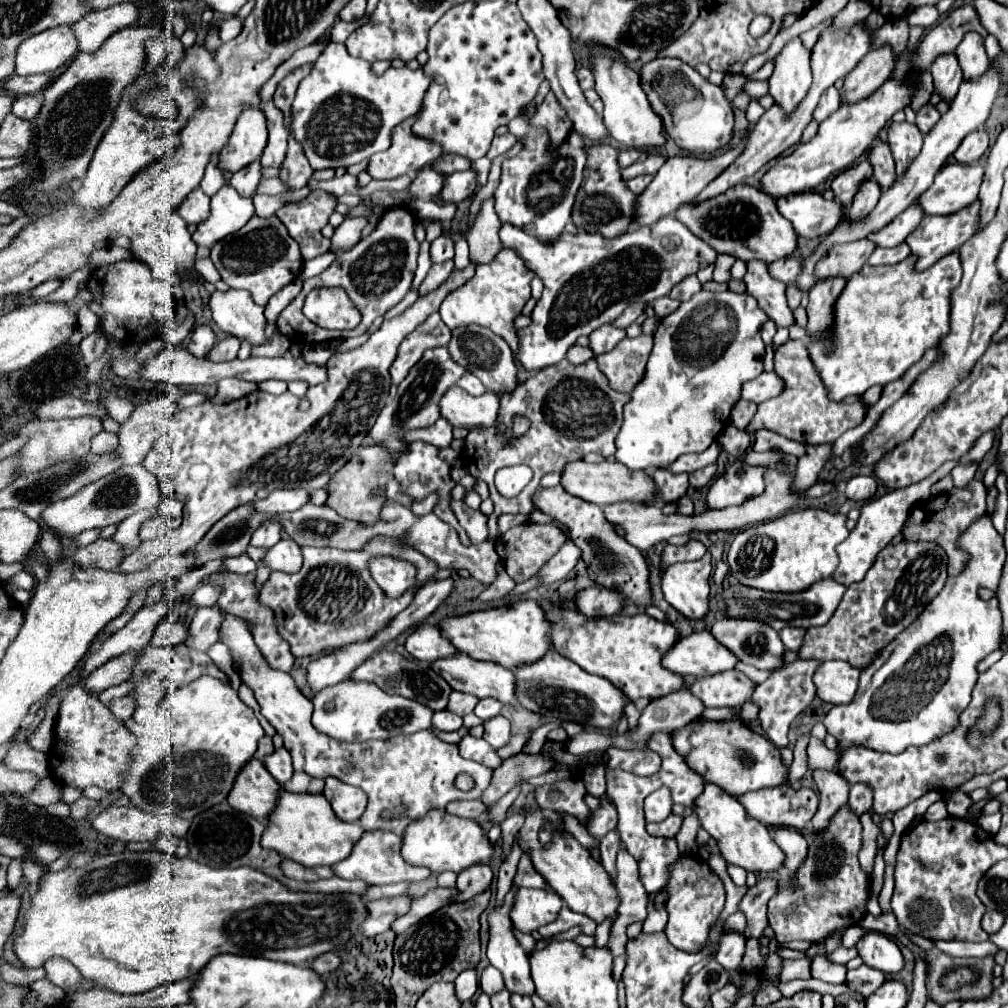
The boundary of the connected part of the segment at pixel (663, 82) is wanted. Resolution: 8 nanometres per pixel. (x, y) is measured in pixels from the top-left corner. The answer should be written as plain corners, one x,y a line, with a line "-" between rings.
658,57
658,59
642,65
640,83
644,85
644,93
646,93
652,109
656,109
656,113
660,113
660,119
664,119
664,131
676,141
676,145
680,149
686,149
692,153
714,153
720,147
728,145
728,141
732,137
732,127
734,127
732,105
724,97
722,89
718,85
712,85
708,79
704,79
696,69
692,69
690,65
686,65
680,59

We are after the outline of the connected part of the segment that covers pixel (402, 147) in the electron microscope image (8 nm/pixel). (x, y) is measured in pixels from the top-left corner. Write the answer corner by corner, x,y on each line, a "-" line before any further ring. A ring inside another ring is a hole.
416,115
396,125
396,129
392,131
390,149
370,157
368,173
374,179
394,179
400,175
414,175
420,167
432,163
442,155
442,149
432,145
432,141
412,137
412,121
416,121

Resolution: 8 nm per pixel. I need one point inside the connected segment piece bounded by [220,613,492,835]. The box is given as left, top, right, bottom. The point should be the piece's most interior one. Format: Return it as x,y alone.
408,775

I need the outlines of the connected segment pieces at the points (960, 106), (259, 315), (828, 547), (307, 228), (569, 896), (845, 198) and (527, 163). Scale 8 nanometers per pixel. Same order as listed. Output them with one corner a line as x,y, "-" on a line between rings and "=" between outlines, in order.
990,67
988,73
986,73
984,77
980,77
980,81
974,81
974,83
972,83
972,81
964,81
964,83
960,85
960,91
958,91
956,99
952,101
948,113
944,113
944,115
940,117
938,125
934,125
932,131
924,135
922,151
920,151
920,155
916,157
916,161
912,161
912,165
908,167
908,173
904,173
904,177
900,177
900,181
896,181
896,183
880,197
876,209
874,209
866,219
862,219
862,221
858,221
858,223
850,223
850,221
840,223
840,225
822,241
822,245
820,245
810,257
804,259
804,269
802,269
800,277
796,279
796,283
798,283
798,287
800,287
802,291
808,291
808,289
812,287
812,283
814,283
814,275
812,275
812,273
814,273
814,265
816,265
818,259
822,259
822,257
828,253
828,249
830,249
834,243
848,243
848,241
864,239
868,233
882,229
882,227
888,225
898,213
902,213
904,209
908,209
908,205
912,205
912,201
932,185
934,175
936,175
938,169
944,165
944,161
958,149
958,145
960,145
960,141
964,139
964,135
968,135
968,133
972,133
972,131
984,127
984,121
988,119
988,113
990,113
990,107
992,107
992,103
994,103
994,99
996,99
998,89
1000,89
1000,77
998,77
998,71
996,71
994,67
=
214,291
210,297
210,311
220,331
248,341
252,347
266,343
264,307
256,305
248,291
=
802,509
752,525
736,533
730,545
730,571
738,583
754,589
764,589
770,593
800,593
816,581
832,577
838,565
836,547
848,537
844,523
844,515
832,515
822,509
=
314,189
306,199
286,203
274,213
296,239
306,261
330,251
330,239
322,235
322,227
334,213
336,203
334,193
=
522,807
520,813
524,815
524,825
518,831
518,847
522,849
522,853
528,853
534,869
544,877
548,887
556,891
572,911
584,913
596,923
604,921
606,917
616,919
616,907
618,907
616,889
610,883
610,875
604,871
604,867
598,861
592,859
590,851
582,847
568,831
560,837
552,837
548,845
544,845
538,839
538,831
540,827
544,827
546,821
552,821
552,825
560,825
560,829
564,829
562,815
556,811
534,809
534,807
=
860,161
856,163
854,167
842,171
840,175
834,177
832,181
832,191
836,195
836,199
842,203
842,205
850,205
854,195
858,193
860,185
864,181
868,181
872,177
872,165
868,165
868,161
=
522,117
512,119
506,127
516,137
526,137
524,141
526,159
522,157
522,159
504,161
500,187
494,191
496,215
500,217
502,223
518,225
536,239
554,241
570,219
572,203
582,181
582,171
586,163
586,155
582,149
584,141
576,131
572,131
564,141
564,145
558,147
558,155
554,155
546,151
548,135
544,133
544,129
534,129

